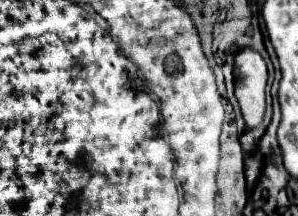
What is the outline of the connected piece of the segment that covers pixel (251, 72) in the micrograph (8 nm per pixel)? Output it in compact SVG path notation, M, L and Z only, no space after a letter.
M245 47L235 55L235 97L249 129L257 127L265 115L267 63L259 51Z

